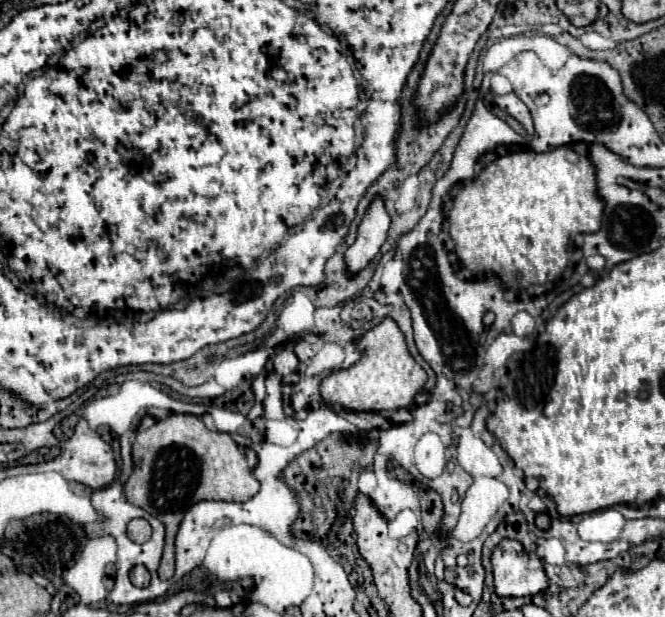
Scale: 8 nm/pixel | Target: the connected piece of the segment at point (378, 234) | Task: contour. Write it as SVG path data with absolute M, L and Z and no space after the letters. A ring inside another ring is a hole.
M375 197L357 227L357 239L345 251L345 265L349 273L359 273L365 269L371 259L379 253L381 245L387 241L387 233L391 227L391 217L385 209L383 197Z

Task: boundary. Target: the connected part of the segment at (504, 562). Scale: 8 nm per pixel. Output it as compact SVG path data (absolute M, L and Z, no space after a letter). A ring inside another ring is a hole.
M503 539L491 557L495 593L501 597L527 597L545 591L549 579L543 569L529 569L529 557L519 541Z

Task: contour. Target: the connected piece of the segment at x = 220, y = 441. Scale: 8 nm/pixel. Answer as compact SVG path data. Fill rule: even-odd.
M169 415L163 421L157 421L153 427L139 431L133 443L133 461L135 469L127 481L127 501L143 507L147 513L155 515L157 519L163 521L167 527L167 537L165 537L165 551L163 559L159 565L159 575L161 579L171 579L175 573L175 535L179 529L179 523L183 521L185 511L203 499L213 499L213 501L249 501L259 493L259 481L253 475L253 469L247 459L248 447L243 447L231 439L231 435L221 433L221 431L209 431L205 423L197 415Z

